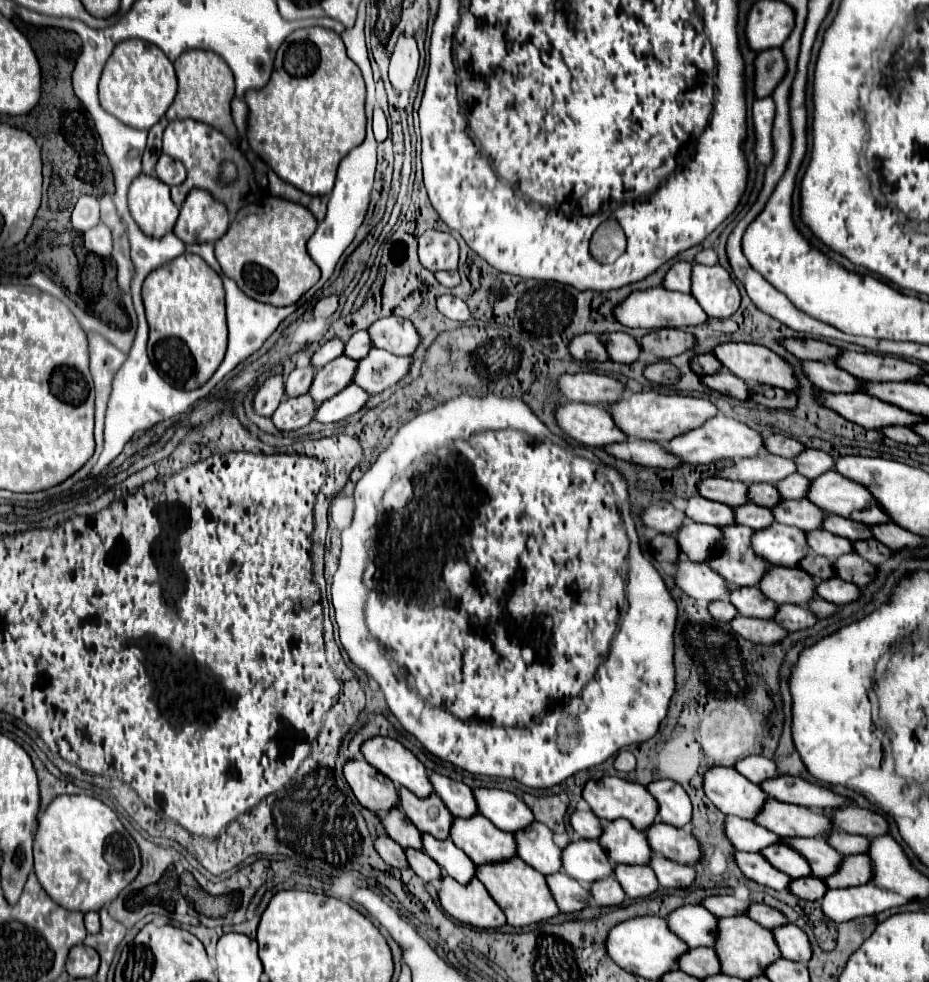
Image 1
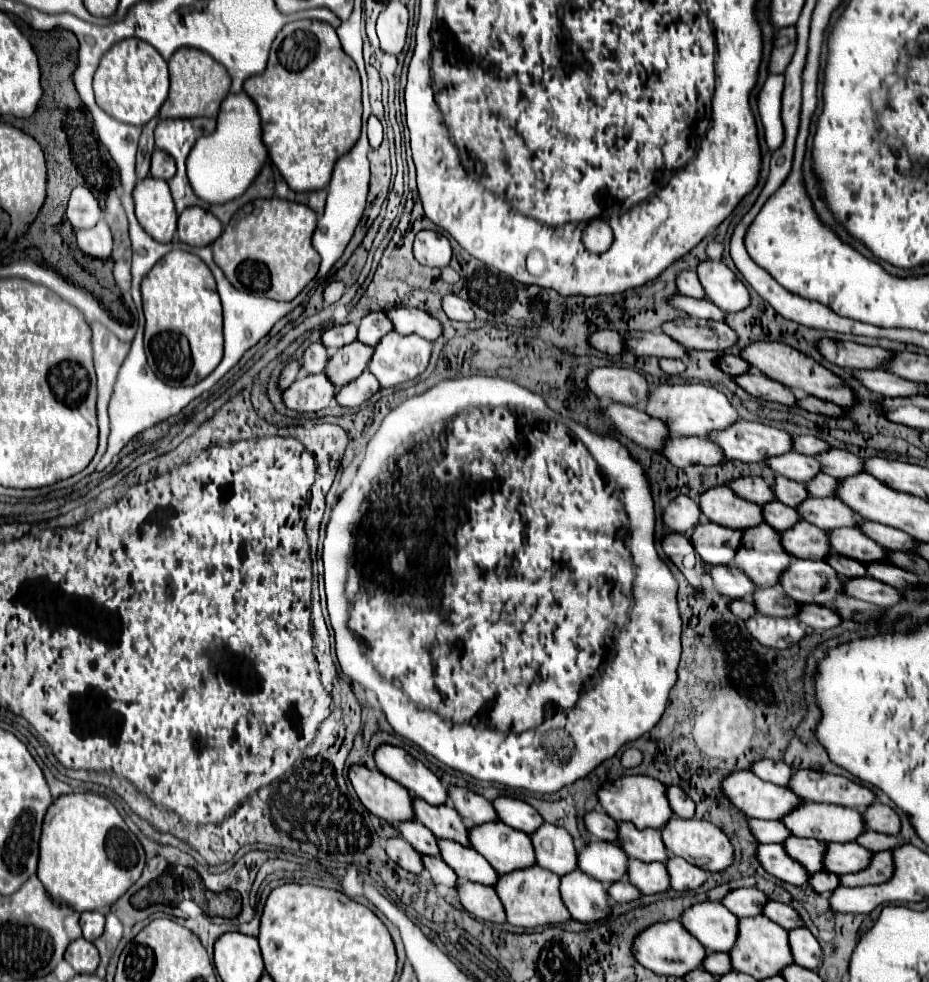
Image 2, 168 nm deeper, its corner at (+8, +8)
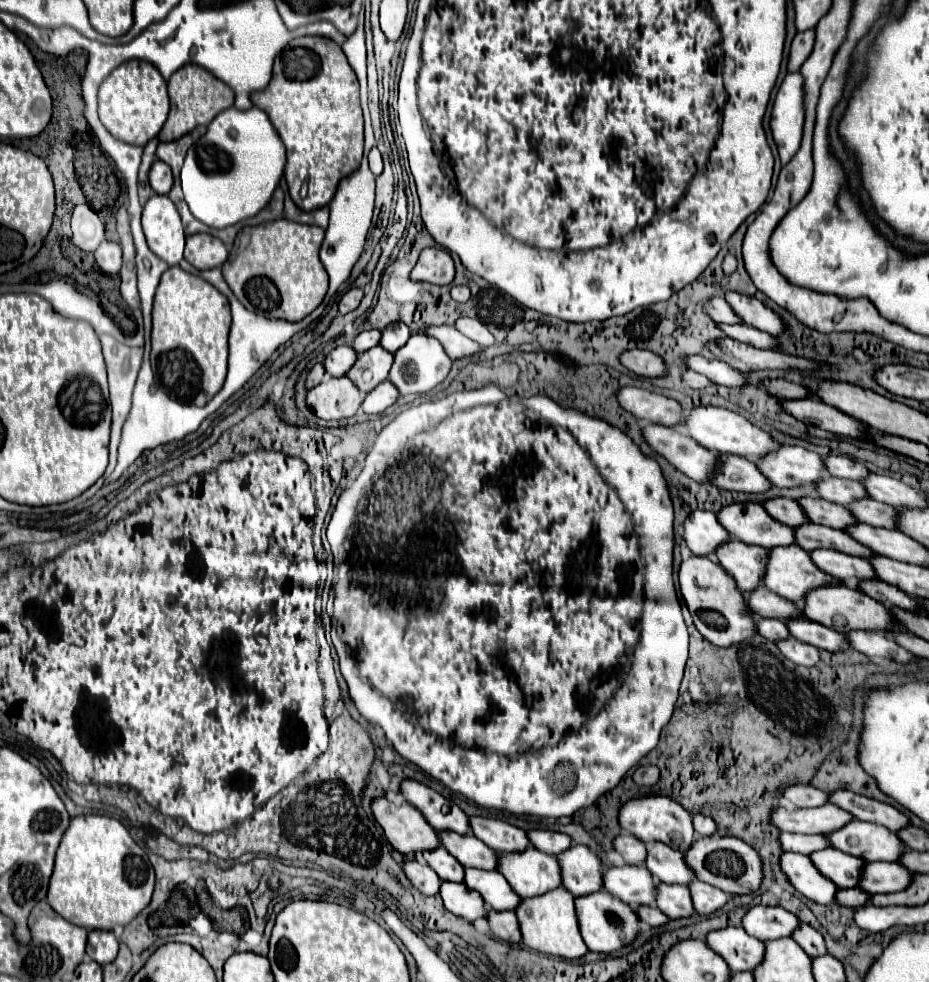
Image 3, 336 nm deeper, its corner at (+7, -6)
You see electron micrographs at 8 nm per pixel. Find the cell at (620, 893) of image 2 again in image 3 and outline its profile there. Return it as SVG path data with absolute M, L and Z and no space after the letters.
M641 906L639 910L637 910L637 914L639 914L639 918L643 920L643 922L647 922L647 924L651 924L651 926L663 926L663 924L667 924L671 918L669 916L665 916L657 906Z

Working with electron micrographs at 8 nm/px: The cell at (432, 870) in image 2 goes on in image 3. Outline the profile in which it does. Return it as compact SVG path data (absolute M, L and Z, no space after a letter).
M443 882L441 898L449 912L453 912L455 916L465 918L469 922L475 922L477 918L487 916L487 906L485 906L485 900L481 900L481 894L469 890L465 884Z

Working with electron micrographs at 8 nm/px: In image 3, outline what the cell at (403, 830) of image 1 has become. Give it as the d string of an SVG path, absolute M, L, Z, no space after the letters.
M439 846L433 852L423 852L425 860L429 862L429 866L439 874L441 880L451 880L451 882L463 882L465 876L465 868L443 848Z

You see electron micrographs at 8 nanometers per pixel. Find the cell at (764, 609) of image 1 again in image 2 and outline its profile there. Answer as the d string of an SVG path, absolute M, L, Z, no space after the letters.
M780 586L756 590L754 606L756 612L764 616L794 616L798 612L798 604L792 598L788 598Z

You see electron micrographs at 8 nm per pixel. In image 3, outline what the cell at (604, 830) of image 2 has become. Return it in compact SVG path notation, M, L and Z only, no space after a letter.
M621 832L621 834L615 838L613 844L615 844L615 850L623 854L623 858L625 858L627 864L635 864L635 866L645 864L647 846L645 846L641 840L637 840L633 834Z

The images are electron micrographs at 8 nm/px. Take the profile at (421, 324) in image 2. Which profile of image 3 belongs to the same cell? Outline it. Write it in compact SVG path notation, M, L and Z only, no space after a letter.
M433 326L433 328L427 328L425 334L437 338L445 346L447 354L453 360L465 358L465 356L473 356L473 354L479 354L479 352L485 350L485 346L479 346L477 342L469 340L455 326Z

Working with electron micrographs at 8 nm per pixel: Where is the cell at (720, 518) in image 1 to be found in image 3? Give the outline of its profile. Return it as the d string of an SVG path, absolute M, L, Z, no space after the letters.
M741 502L719 510L719 522L727 532L747 544L757 544L763 548L793 546L793 528L773 520L761 504Z

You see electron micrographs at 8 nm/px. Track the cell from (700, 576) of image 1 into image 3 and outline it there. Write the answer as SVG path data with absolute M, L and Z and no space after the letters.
M761 586L749 596L749 604L755 614L761 618L781 618L781 620L791 620L791 618L805 618L803 608L793 604L791 600L785 600L783 596L775 596L769 588Z

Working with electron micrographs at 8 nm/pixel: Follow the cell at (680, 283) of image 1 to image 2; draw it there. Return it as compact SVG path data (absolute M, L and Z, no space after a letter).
M682 270L682 272L676 276L676 286L678 286L678 292L684 294L684 296L704 298L704 290L702 290L702 286L700 286L700 282L698 282L696 272Z

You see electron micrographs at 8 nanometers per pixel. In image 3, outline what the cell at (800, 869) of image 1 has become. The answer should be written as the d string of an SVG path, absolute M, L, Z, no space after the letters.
M835 848L815 852L811 854L811 860L823 876L829 876L841 888L857 888L861 880L861 866L865 866L865 860Z

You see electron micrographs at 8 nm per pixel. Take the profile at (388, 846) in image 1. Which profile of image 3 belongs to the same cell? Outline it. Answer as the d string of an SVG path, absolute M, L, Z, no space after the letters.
M411 860L411 862L403 864L403 870L405 870L407 878L411 880L411 884L419 892L423 892L427 896L433 896L433 894L439 892L441 880L439 880L437 872L431 866L425 866L425 864L419 864L417 860Z

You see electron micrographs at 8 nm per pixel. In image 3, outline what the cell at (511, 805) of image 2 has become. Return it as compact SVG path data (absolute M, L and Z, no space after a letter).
M531 830L531 832L527 832L527 836L537 850L547 852L551 856L557 856L557 854L561 854L561 852L565 852L573 846L573 840L567 834L561 834L561 832Z

